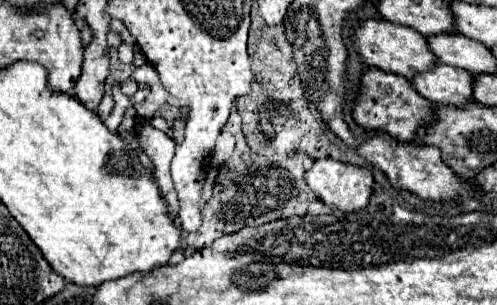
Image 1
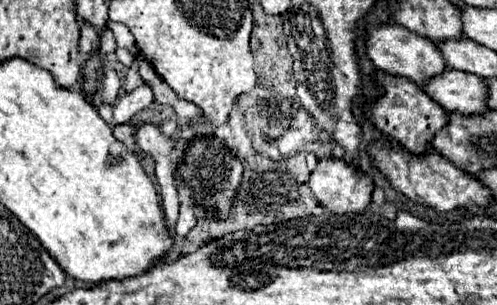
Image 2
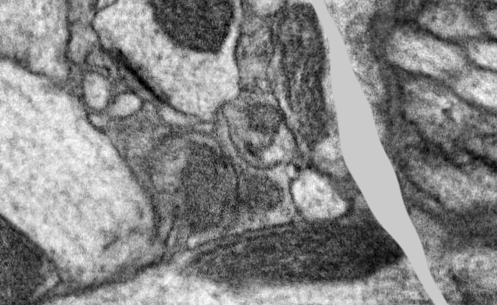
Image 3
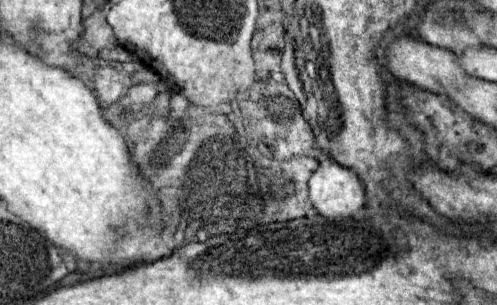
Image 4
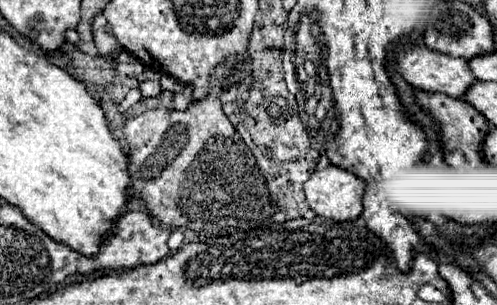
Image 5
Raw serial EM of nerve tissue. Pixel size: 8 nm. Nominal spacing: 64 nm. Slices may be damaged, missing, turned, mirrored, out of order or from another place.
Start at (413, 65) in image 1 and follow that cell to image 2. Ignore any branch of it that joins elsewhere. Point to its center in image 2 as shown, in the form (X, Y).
(394, 51)

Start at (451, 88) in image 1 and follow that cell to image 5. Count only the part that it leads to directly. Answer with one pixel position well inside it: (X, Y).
(496, 101)

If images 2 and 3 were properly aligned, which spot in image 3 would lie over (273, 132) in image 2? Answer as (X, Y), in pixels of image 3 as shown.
(256, 143)

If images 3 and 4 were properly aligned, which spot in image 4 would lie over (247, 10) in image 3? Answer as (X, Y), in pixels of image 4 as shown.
(261, 4)

